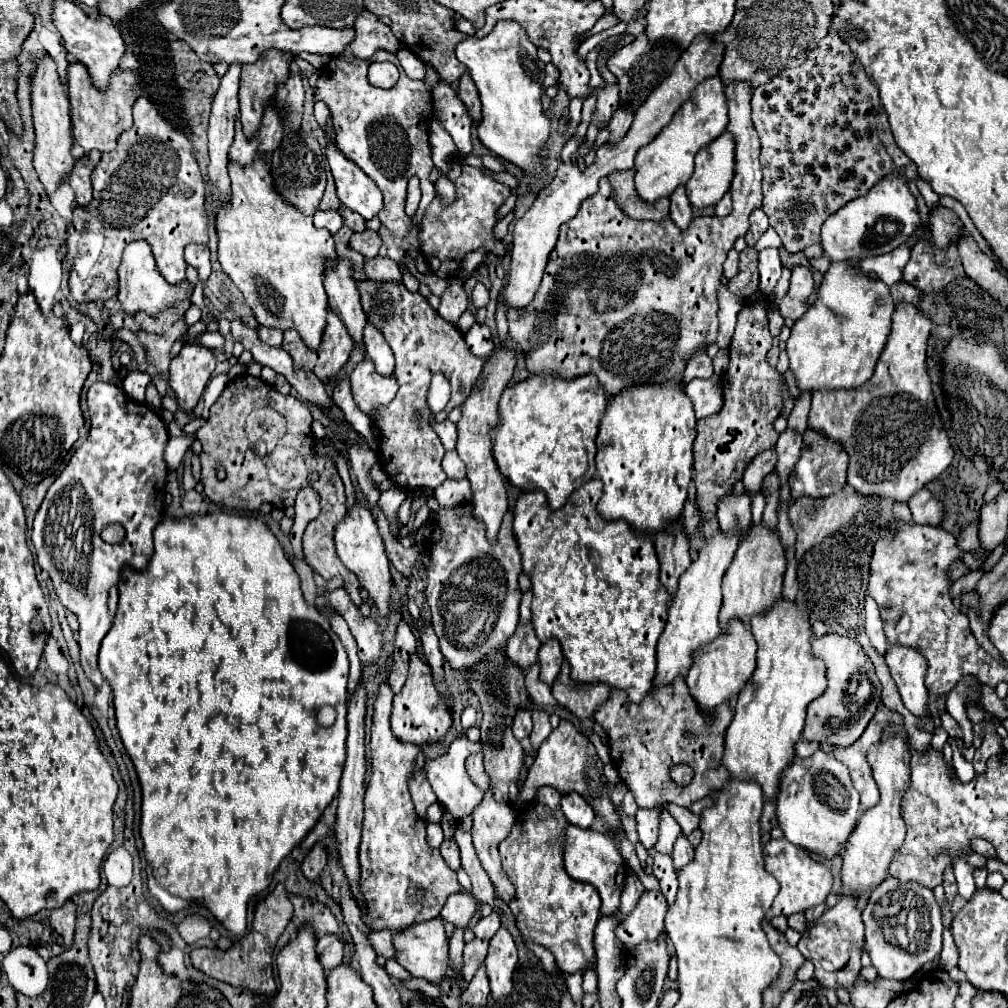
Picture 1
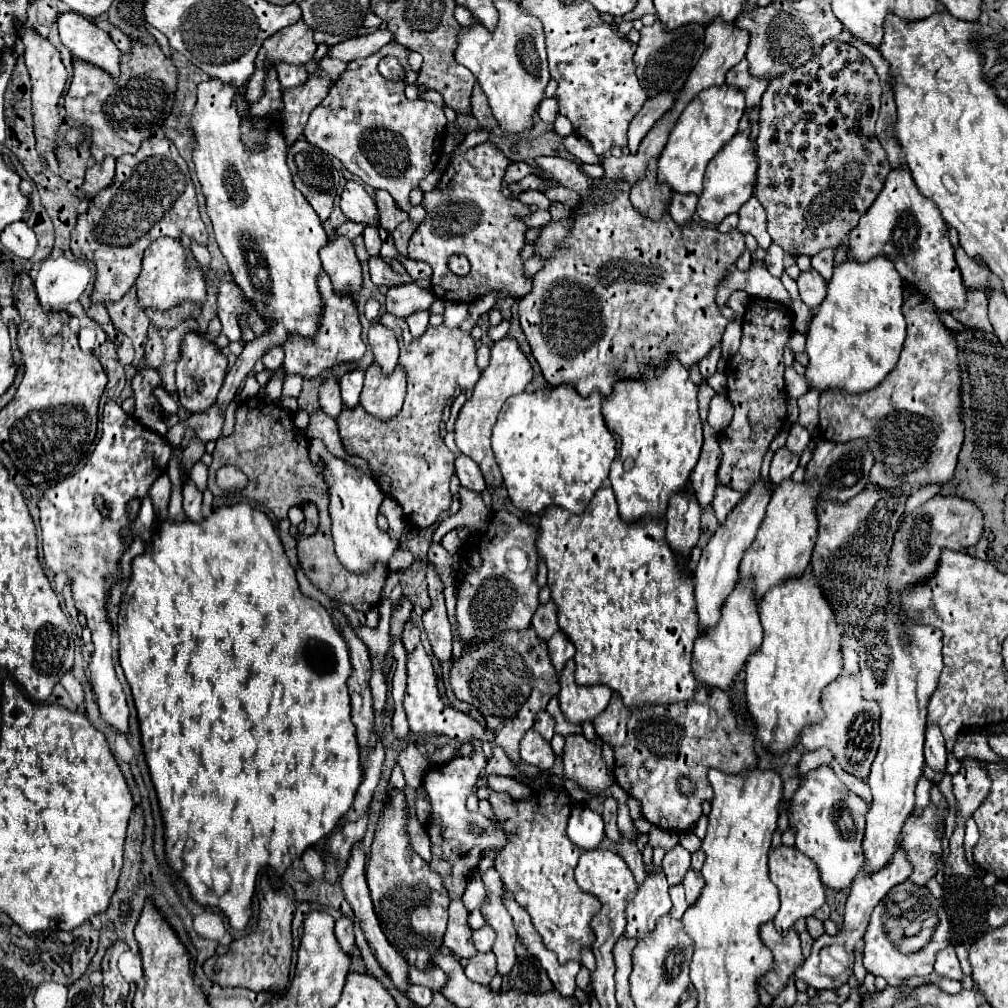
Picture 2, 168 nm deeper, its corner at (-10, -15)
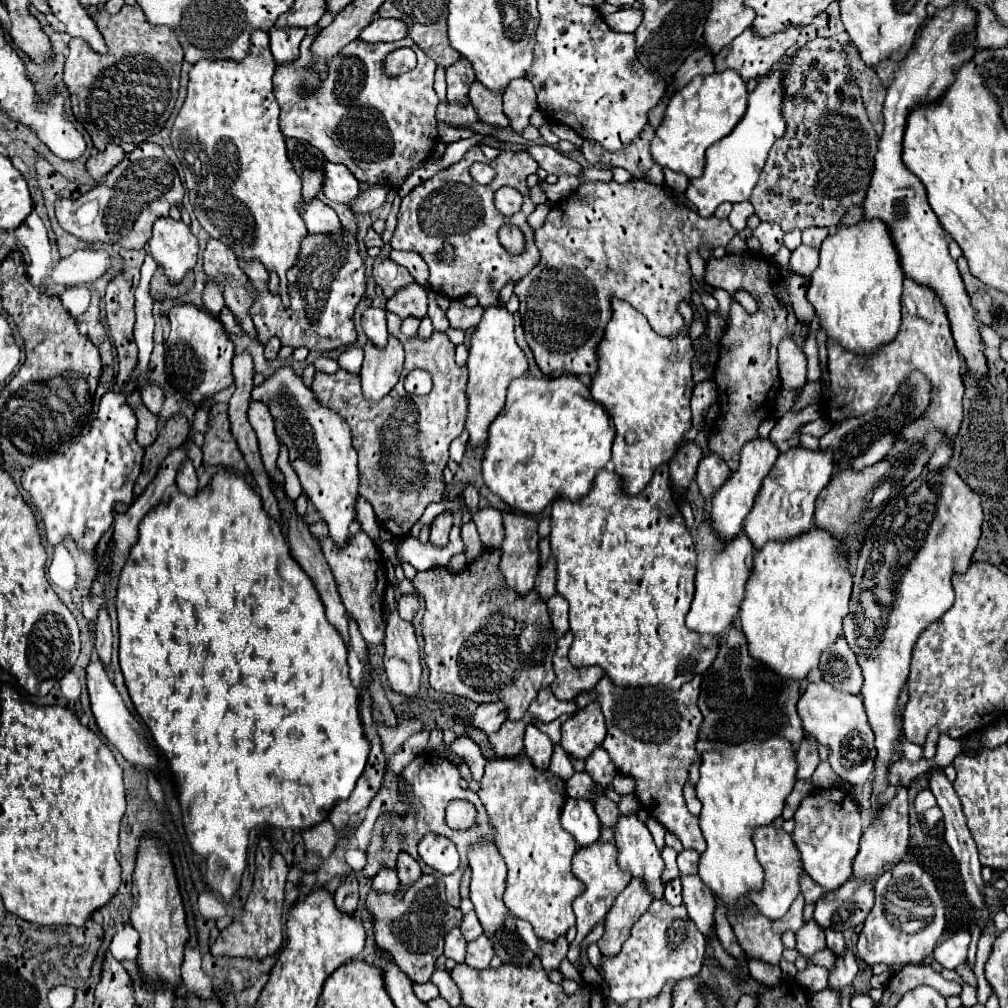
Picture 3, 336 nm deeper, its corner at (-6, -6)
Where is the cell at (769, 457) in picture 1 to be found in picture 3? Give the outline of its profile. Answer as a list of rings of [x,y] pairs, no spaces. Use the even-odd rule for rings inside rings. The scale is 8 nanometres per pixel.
[[[808,406],[808,408],[804,408],[802,412],[788,412],[788,414],[784,414],[778,422],[776,422],[776,426],[774,426],[774,430],[770,432],[770,440],[776,444],[776,448],[780,450],[780,452],[788,452],[790,448],[794,448],[794,446],[798,446],[798,442],[800,442],[800,428],[804,426],[804,424],[808,424],[808,422],[812,422],[812,420],[816,420],[816,418],[820,418],[820,414],[818,414],[820,410],[818,410],[818,406]]]

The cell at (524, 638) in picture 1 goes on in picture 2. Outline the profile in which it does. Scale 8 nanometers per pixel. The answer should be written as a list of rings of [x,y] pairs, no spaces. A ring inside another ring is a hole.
[[[552,599],[536,609],[532,617],[532,627],[536,629],[542,641],[548,641],[554,635],[554,631],[558,629],[558,613],[556,613],[556,605]]]

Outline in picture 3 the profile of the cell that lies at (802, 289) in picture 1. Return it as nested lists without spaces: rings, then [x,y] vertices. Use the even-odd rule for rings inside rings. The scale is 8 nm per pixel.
[[[798,246],[794,252],[792,252],[792,258],[790,258],[790,270],[794,274],[800,274],[804,278],[810,278],[812,272],[818,268],[818,250],[816,248],[810,248],[810,246]]]

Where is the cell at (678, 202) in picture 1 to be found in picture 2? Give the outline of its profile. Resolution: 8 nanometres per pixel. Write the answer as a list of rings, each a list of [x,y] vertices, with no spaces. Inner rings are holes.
[[[672,191],[668,213],[672,215],[672,219],[674,219],[678,225],[684,225],[686,221],[692,219],[692,215],[694,215],[694,211],[696,211],[696,203],[698,203],[698,195],[694,195],[694,193],[682,195],[682,193]]]

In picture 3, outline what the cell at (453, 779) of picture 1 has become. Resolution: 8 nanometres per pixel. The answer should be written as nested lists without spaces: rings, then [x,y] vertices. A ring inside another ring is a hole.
[[[432,752],[418,754],[418,756],[402,770],[402,778],[404,778],[406,782],[410,782],[410,786],[412,786],[412,798],[410,798],[410,794],[406,792],[404,784],[400,784],[400,790],[404,792],[406,802],[410,802],[410,812],[408,812],[406,816],[402,816],[400,820],[396,820],[396,822],[386,820],[384,816],[380,816],[380,818],[376,820],[374,834],[372,834],[372,842],[370,842],[368,850],[366,850],[366,854],[368,854],[368,864],[366,864],[366,868],[364,868],[364,874],[366,874],[368,878],[372,878],[372,876],[380,870],[382,864],[388,864],[388,866],[394,868],[394,866],[396,866],[396,856],[398,856],[398,852],[402,852],[402,850],[406,850],[406,852],[420,864],[422,872],[428,874],[430,868],[428,868],[428,866],[422,862],[422,858],[418,856],[418,844],[420,844],[420,840],[422,840],[426,834],[446,836],[446,838],[450,838],[450,840],[458,846],[458,852],[460,852],[460,868],[458,868],[458,872],[454,872],[454,874],[450,874],[450,876],[444,876],[444,874],[438,874],[438,876],[440,876],[442,882],[446,884],[446,896],[448,896],[450,906],[458,908],[458,906],[460,906],[460,880],[462,880],[462,876],[464,876],[464,872],[466,872],[466,868],[468,868],[468,852],[470,852],[470,846],[472,846],[472,844],[478,844],[478,842],[496,844],[496,830],[494,830],[494,826],[490,826],[488,816],[486,816],[486,810],[477,793],[460,788],[460,778],[462,778],[462,776],[460,776],[460,770],[458,770],[458,766],[452,764],[450,760],[446,760],[446,758],[438,756],[438,754],[432,754]],[[452,800],[472,802],[472,804],[476,806],[476,810],[478,810],[478,826],[472,828],[468,834],[466,834],[466,832],[456,832],[456,830],[452,830],[452,828],[446,824],[446,820],[444,820],[444,810],[446,810],[448,802],[452,802]]]

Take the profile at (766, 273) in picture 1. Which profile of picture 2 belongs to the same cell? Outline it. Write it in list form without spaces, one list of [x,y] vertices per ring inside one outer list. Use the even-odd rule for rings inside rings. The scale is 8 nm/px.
[[[770,243],[764,261],[766,261],[770,273],[776,275],[776,277],[780,277],[782,271],[784,271],[784,267],[782,267],[782,259],[784,259],[784,251],[782,251],[782,247],[778,247],[776,243]]]

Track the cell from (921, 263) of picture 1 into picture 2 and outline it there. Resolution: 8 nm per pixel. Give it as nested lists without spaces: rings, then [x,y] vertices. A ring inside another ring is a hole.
[[[968,289],[966,309],[964,311],[954,311],[954,319],[958,319],[962,325],[994,333],[992,325],[988,321],[988,297],[984,295],[984,291]]]

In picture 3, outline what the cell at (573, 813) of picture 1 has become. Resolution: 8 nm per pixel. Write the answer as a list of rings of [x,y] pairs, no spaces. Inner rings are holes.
[[[568,798],[562,808],[562,828],[566,828],[580,846],[588,846],[600,838],[600,820],[594,804],[588,800]]]

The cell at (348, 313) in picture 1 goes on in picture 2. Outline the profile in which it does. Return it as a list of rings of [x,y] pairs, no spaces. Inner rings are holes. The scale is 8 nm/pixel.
[[[328,237],[328,243],[322,247],[320,257],[334,289],[350,291],[354,297],[358,297],[358,291],[362,289],[362,269],[352,241],[346,237]]]

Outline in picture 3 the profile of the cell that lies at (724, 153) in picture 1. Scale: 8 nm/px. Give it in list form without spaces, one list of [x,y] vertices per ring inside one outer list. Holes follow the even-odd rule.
[[[774,68],[774,72],[766,74],[766,78],[762,78],[756,90],[748,96],[746,114],[736,124],[736,128],[726,138],[718,140],[706,150],[704,174],[700,178],[690,180],[686,190],[686,198],[698,208],[698,214],[702,214],[704,218],[710,218],[722,202],[736,204],[746,202],[752,196],[760,170],[766,162],[768,150],[772,148],[774,140],[778,140],[786,130],[786,122],[780,114],[782,76],[784,76],[782,68]]]

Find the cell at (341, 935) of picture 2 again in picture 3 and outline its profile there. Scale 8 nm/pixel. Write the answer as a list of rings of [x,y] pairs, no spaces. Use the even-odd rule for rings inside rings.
[[[354,872],[346,874],[346,880],[338,886],[334,900],[336,900],[336,908],[342,914],[354,914],[356,904],[358,904],[358,882],[356,882]]]

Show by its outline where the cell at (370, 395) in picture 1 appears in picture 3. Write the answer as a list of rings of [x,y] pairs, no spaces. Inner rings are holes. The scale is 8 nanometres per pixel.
[[[390,336],[386,350],[378,350],[372,342],[364,346],[364,364],[362,364],[362,394],[366,400],[382,400],[398,382],[404,366],[402,344]]]

